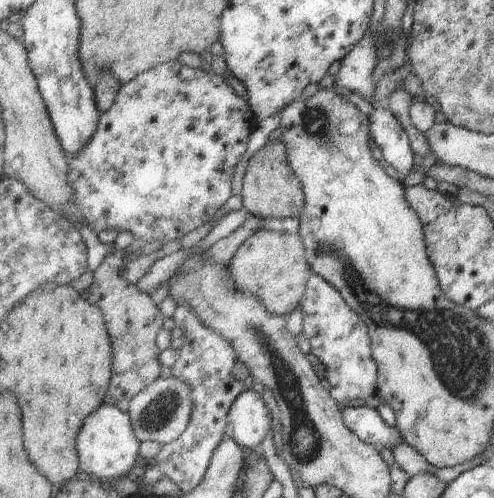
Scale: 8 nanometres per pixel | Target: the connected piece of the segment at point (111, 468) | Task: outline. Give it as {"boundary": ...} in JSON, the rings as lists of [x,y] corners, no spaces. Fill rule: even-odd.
{"boundary":[[[103,404],[97,412],[93,412],[86,418],[82,431],[78,433],[81,470],[93,478],[110,482],[125,478],[139,461],[139,446],[141,446],[139,443],[134,423],[128,413],[119,410],[117,406]]]}

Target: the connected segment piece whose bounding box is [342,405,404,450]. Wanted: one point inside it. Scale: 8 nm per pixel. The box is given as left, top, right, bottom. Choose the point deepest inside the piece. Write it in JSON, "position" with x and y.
{"position":[367,423]}

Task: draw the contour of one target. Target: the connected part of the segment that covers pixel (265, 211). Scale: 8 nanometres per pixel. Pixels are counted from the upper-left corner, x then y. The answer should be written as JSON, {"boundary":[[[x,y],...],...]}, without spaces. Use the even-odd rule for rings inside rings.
{"boundary":[[[282,139],[268,140],[248,162],[243,186],[243,208],[259,218],[299,218],[306,203],[302,181],[291,168],[290,154]]]}

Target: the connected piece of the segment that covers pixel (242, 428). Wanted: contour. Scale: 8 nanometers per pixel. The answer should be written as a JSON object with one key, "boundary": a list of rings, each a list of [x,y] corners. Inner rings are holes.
{"boundary":[[[253,389],[243,391],[233,402],[229,420],[234,439],[244,449],[260,449],[273,428],[271,410],[267,408],[263,396]]]}

